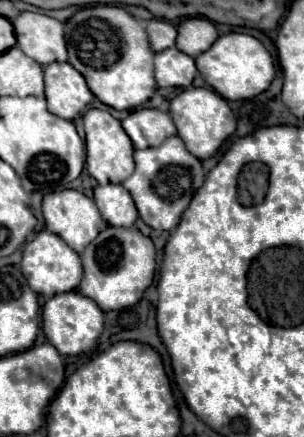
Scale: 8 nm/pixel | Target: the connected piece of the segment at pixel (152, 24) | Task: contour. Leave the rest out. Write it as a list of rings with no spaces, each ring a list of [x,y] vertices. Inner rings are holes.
[[[158,18],[148,20],[146,32],[148,32],[154,52],[162,52],[166,48],[172,48],[176,42],[176,28],[166,20],[158,20]]]

